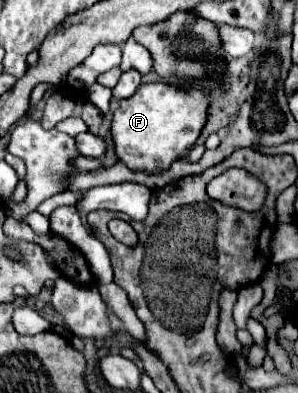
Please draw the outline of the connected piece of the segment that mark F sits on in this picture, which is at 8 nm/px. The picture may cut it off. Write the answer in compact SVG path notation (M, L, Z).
M133 69L125 71L113 89L113 97L123 99L119 109L113 113L111 125L115 151L119 161L123 161L133 171L163 171L195 145L209 117L209 93L193 85L185 89L167 83L139 85L141 75Z

